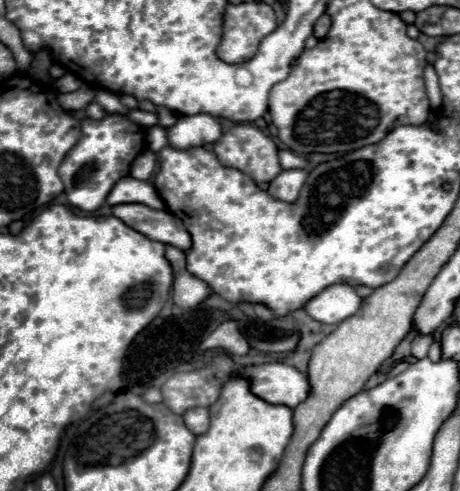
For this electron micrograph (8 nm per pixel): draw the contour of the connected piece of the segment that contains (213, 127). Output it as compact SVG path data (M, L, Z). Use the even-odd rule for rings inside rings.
M206 113L182 115L174 127L168 129L168 145L176 149L190 149L216 143L222 135L220 123Z

